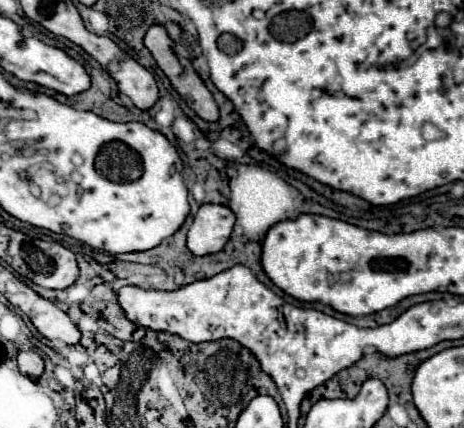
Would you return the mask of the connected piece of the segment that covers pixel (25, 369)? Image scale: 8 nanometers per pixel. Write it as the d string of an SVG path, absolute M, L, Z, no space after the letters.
M20 350L18 352L18 368L24 376L28 376L32 380L38 380L42 370L44 370L44 360L34 350Z

